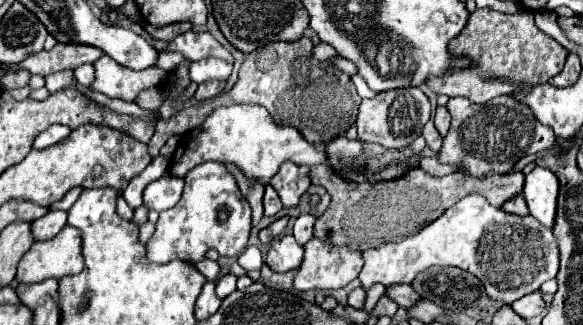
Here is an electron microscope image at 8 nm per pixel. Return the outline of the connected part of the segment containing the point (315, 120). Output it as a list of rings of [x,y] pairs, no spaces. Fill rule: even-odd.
[[[302,36],[296,42],[270,42],[248,54],[240,66],[236,84],[228,92],[214,100],[186,106],[178,110],[170,120],[162,120],[152,140],[148,142],[148,150],[152,158],[158,156],[160,148],[170,136],[182,136],[188,130],[194,130],[212,110],[232,104],[260,104],[270,112],[276,124],[294,126],[310,144],[322,146],[356,122],[360,102],[362,98],[356,94],[356,88],[352,86],[352,80],[346,72],[338,70],[332,62],[318,62],[312,56],[312,40],[308,36]]]

